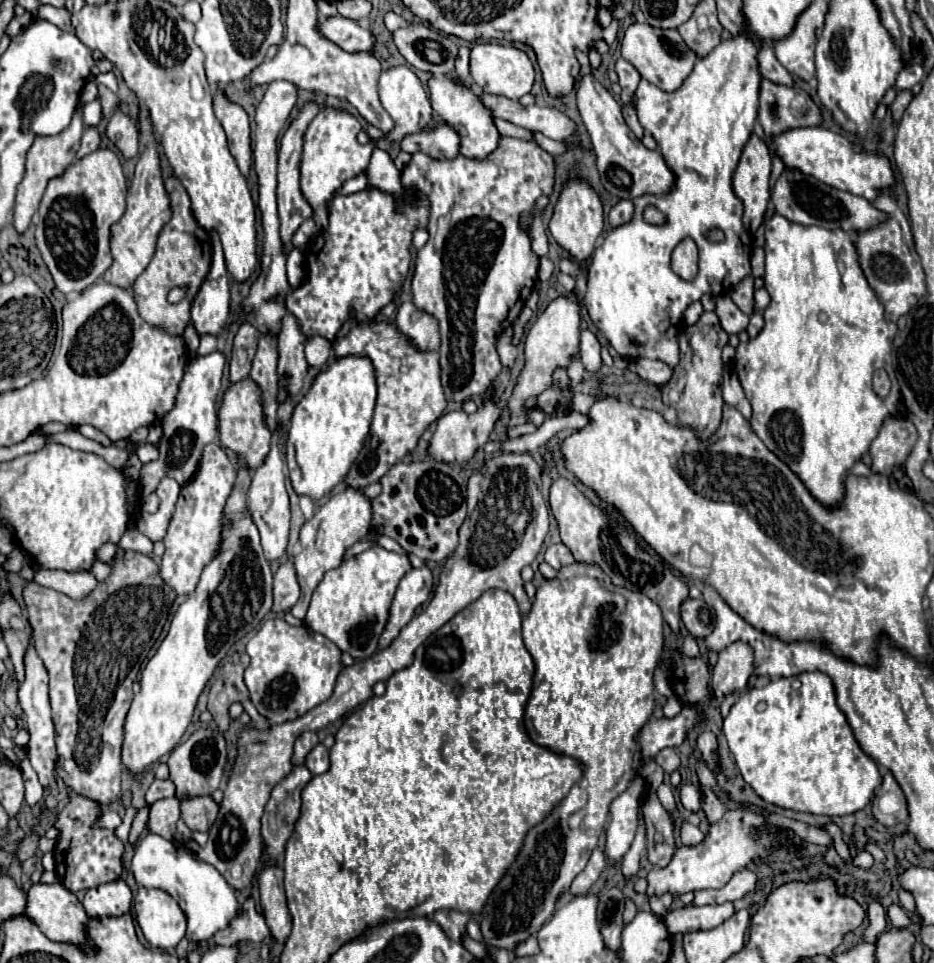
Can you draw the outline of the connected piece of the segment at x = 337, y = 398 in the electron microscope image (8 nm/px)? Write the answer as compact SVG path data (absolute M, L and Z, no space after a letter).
M342 357L332 361L316 377L312 387L300 399L286 441L290 483L298 495L320 501L346 479L370 431L376 403L374 381L374 369L368 359Z

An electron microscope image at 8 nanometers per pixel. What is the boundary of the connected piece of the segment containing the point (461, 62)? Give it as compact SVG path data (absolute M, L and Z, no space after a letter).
M466 45L460 47L458 59L456 59L456 71L458 75L470 75L470 49Z

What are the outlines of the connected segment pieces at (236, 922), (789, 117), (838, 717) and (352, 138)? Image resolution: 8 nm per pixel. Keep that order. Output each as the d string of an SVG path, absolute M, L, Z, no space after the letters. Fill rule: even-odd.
M249 896L242 905L240 913L232 919L232 925L224 931L220 931L214 939L202 941L200 947L206 947L210 943L224 943L224 945L236 945L238 941L256 941L262 943L270 937L270 929L266 925L266 919L262 913L256 911L254 899Z
M762 79L758 121L764 127L766 137L772 137L794 127L818 125L820 109L806 91L772 85L772 81Z
M820 671L798 675L802 687L798 691L792 689L792 679L776 679L766 687L750 689L732 705L728 717L724 719L724 735L728 739L728 747L736 759L736 765L744 777L744 781L768 803L778 805L782 809L812 813L812 815L850 815L864 809L874 789L882 783L878 765L870 759L860 745L856 743L852 729L838 709L834 683L828 675ZM766 703L764 711L757 711L757 705Z
M324 109L320 111L308 125L304 133L304 147L302 147L302 161L300 161L300 189L306 201L314 209L314 221L319 232L328 227L328 211L326 201L332 197L340 185L352 177L364 173L362 169L368 167L372 155L372 143L360 145L356 135L360 131L360 123L338 109Z

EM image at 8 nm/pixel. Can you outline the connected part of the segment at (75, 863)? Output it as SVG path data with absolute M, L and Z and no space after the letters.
M72 795L66 807L58 813L54 827L58 829L58 841L54 847L54 861L56 861L56 875L62 881L62 885L76 893L86 891L90 887L98 887L110 881L116 881L122 875L122 853L124 843L116 837L112 829L100 829L94 827L94 823L104 815L100 803L82 797Z

